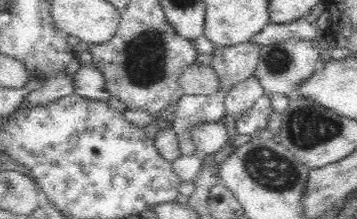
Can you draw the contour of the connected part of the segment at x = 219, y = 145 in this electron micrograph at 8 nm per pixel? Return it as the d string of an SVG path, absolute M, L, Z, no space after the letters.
M212 122L196 124L190 134L190 141L196 144L196 151L211 159L216 152L220 152L230 138L223 123Z

